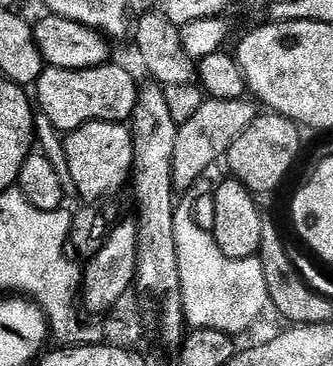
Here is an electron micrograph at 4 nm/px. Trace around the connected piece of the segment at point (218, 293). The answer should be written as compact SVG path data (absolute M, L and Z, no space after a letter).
M180 195L175 216L175 244L179 252L181 295L185 305L185 321L193 330L222 330L240 336L261 318L270 305L265 264L260 257L232 258L219 252L219 244L210 231L199 228L193 215L194 195Z

